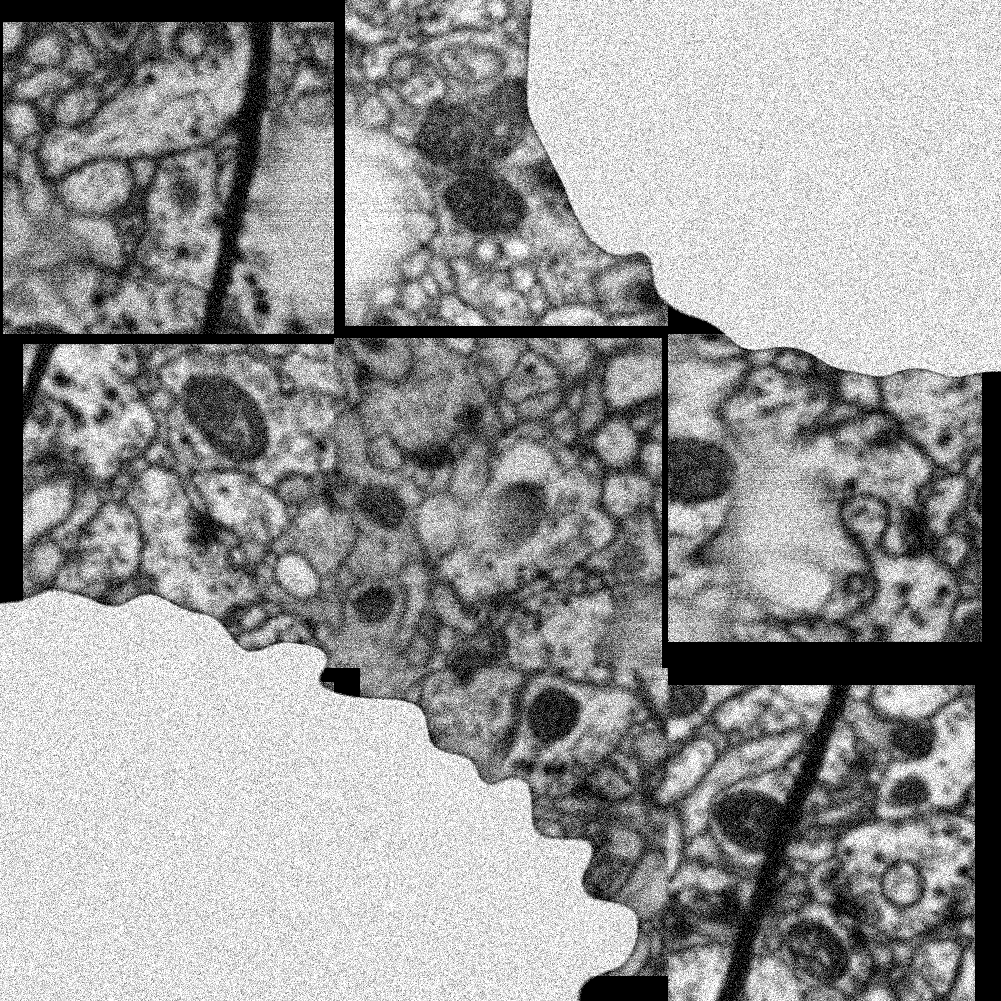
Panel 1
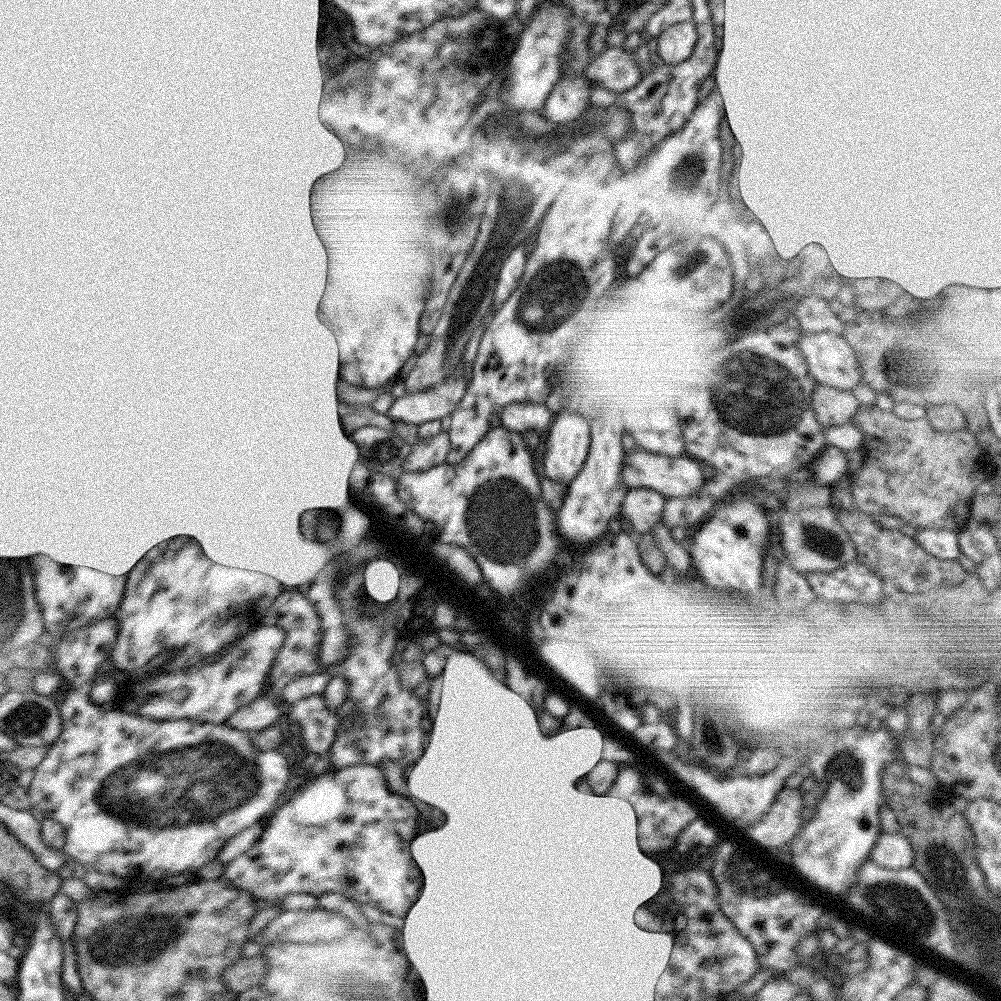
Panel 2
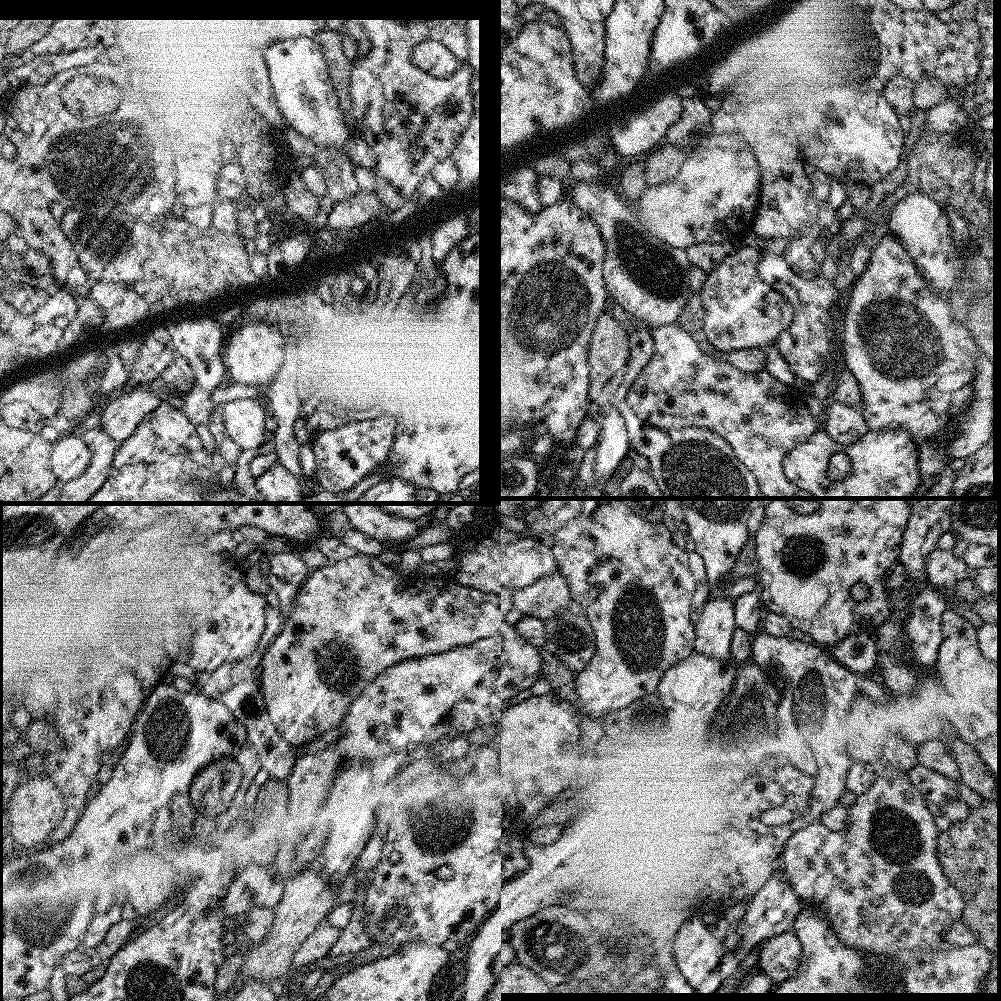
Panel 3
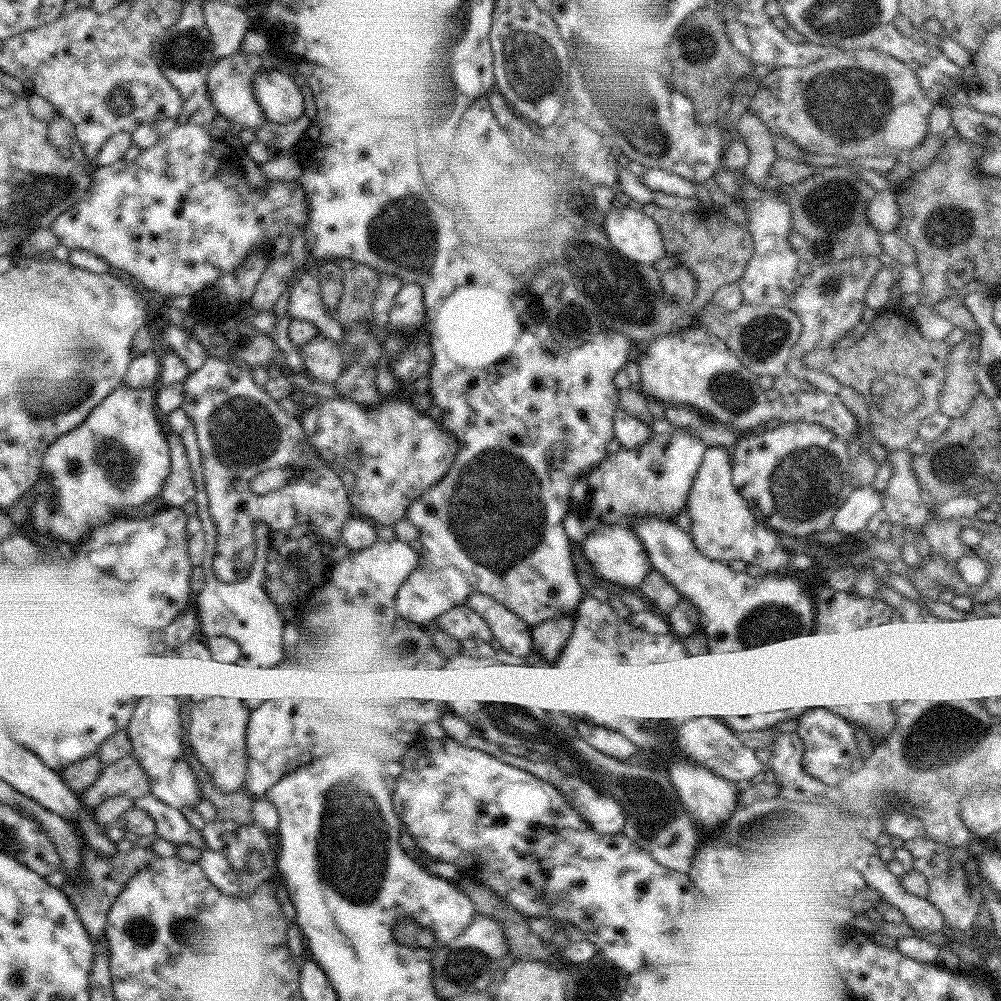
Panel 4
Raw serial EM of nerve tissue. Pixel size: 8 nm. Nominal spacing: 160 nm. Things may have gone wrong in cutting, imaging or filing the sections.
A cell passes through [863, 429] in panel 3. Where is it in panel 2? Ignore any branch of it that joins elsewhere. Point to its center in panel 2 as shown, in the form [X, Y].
[253, 714]

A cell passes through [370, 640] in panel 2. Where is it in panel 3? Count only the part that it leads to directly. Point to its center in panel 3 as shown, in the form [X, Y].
[743, 309]

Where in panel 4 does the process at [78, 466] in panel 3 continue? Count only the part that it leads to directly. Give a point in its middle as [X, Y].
[851, 517]

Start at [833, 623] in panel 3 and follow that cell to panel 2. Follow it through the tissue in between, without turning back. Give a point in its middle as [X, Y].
[199, 577]

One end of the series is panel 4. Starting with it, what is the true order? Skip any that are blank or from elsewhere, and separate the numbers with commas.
4, 2, 1, 3

